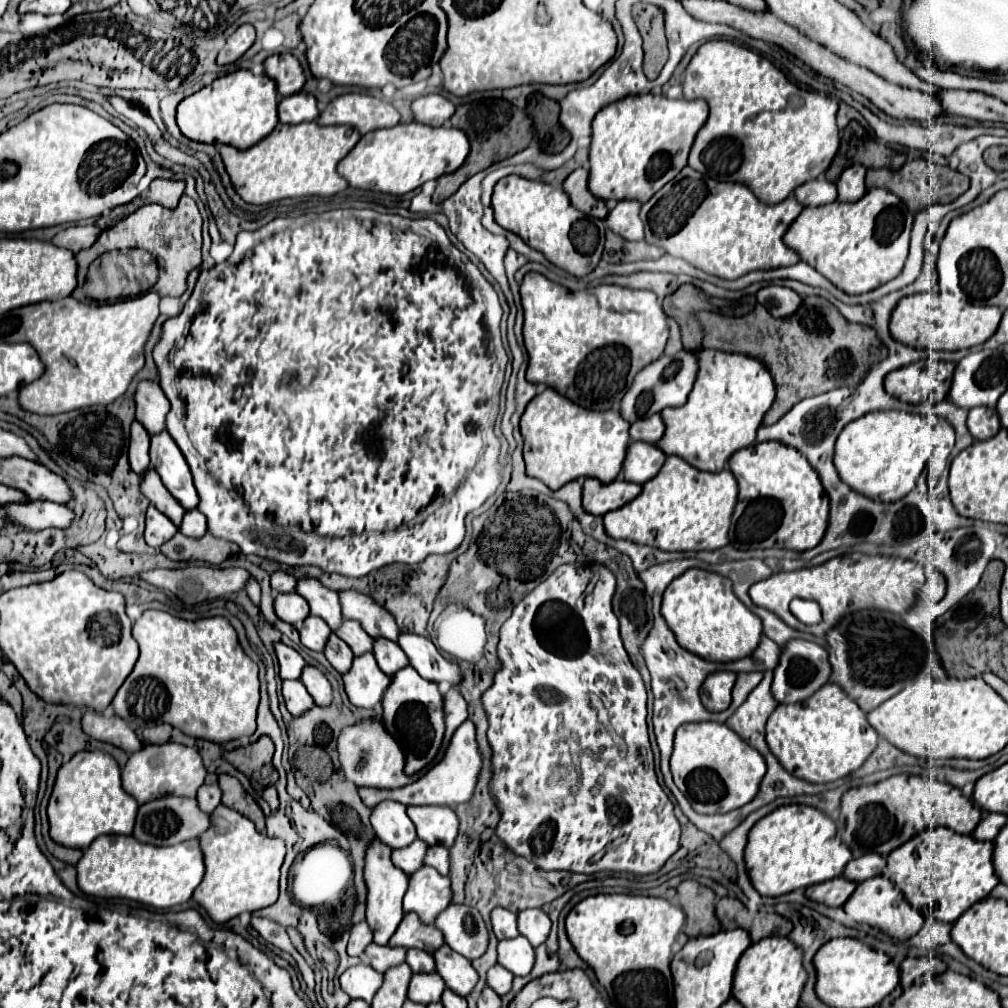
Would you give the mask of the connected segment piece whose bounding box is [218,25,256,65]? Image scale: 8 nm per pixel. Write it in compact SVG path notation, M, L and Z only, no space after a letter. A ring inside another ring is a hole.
M242 25L238 27L218 53L218 65L228 65L234 63L238 57L242 57L254 43L254 27L252 25Z

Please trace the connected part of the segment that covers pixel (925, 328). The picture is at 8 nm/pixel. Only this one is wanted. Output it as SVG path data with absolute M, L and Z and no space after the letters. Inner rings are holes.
M926 291L918 295L902 297L890 317L890 335L916 349L940 349L958 351L970 349L988 341L1000 323L1002 311L998 307L976 307L964 301L964 293L952 291L952 295L940 295L940 291Z

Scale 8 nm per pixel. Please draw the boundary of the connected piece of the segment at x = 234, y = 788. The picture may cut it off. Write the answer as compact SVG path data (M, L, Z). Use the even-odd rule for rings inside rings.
M220 775L218 777L218 785L222 789L222 805L242 813L244 817L248 817L256 825L256 831L266 833L264 813L258 807L258 803L242 789L240 781L234 779L234 777L228 777L228 775Z

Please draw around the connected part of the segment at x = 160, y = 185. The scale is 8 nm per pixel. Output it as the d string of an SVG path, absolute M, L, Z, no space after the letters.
M154 179L146 191L140 195L140 199L136 201L136 205L144 205L144 203L158 203L162 207L174 209L178 205L178 199L184 193L184 183L182 181L166 181L166 179Z

